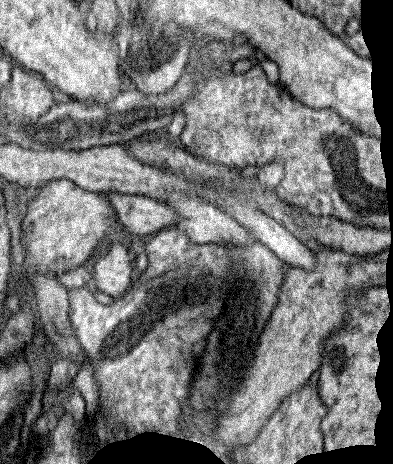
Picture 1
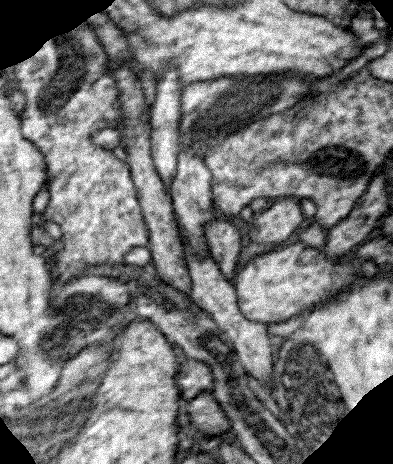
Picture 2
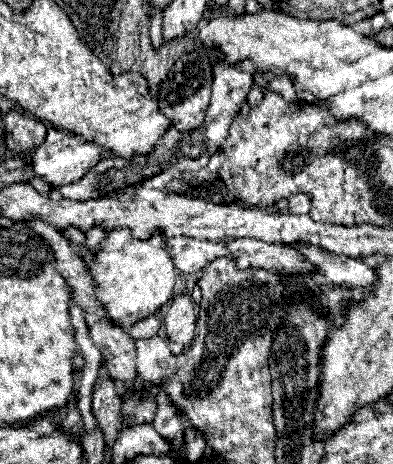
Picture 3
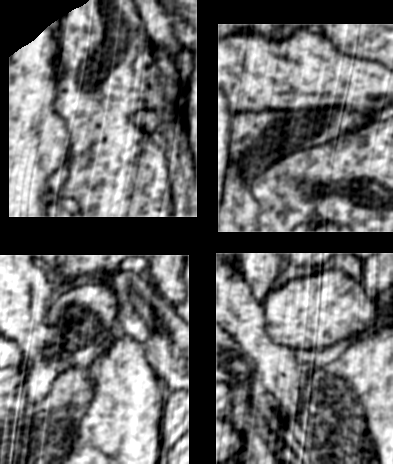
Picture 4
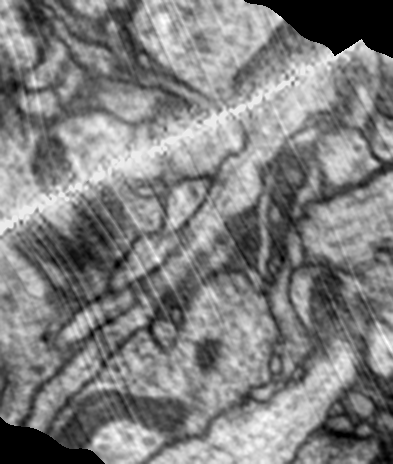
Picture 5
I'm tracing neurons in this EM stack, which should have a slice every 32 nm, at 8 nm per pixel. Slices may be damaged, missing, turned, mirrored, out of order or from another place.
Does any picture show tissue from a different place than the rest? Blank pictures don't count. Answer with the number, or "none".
none

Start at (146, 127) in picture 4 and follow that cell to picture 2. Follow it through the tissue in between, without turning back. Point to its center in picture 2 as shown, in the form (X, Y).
(106, 137)

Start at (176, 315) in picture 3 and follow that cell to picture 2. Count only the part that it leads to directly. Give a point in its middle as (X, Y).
(275, 226)

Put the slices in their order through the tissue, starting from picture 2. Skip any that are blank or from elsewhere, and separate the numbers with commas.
2, 4, 1, 5, 3

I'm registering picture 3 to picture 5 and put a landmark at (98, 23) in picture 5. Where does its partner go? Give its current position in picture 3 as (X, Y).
(80, 431)

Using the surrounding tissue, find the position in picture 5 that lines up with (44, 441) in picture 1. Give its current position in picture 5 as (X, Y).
(29, 25)

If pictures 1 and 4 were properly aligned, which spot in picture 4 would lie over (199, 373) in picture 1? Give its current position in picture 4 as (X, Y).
(352, 128)

